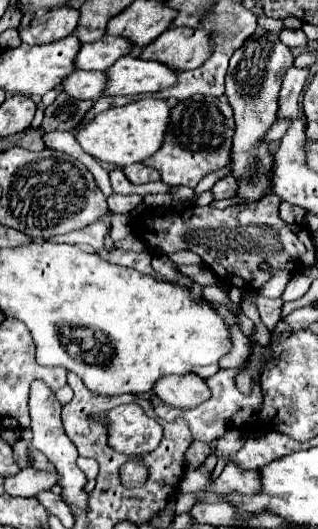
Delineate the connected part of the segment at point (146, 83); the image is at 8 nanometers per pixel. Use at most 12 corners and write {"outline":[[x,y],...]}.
{"outline":[[121,57],[107,95],[157,93],[177,83],[165,63]]}

